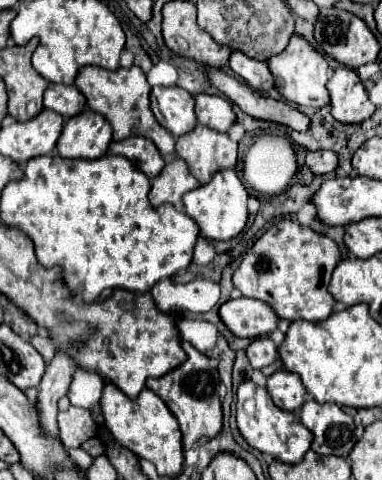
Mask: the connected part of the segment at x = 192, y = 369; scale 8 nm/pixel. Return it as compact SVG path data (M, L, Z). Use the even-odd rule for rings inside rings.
M181 341L181 347L187 353L185 363L175 367L171 373L159 377L159 379L147 379L147 387L155 391L167 407L173 411L173 415L179 421L179 429L183 433L183 447L191 449L199 437L215 437L221 431L223 411L221 401L217 395L219 387L219 373L209 365L209 357L197 351L191 343Z

